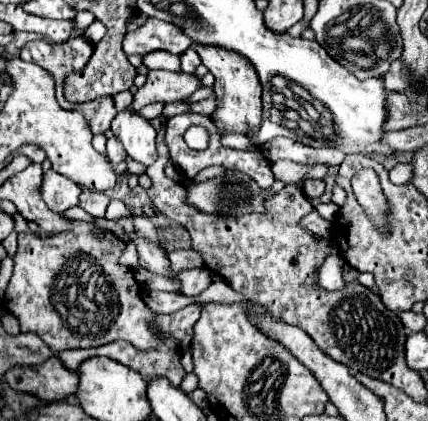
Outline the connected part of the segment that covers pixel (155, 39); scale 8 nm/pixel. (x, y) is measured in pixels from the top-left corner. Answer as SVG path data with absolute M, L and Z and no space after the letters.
M149 17L141 27L127 33L123 39L123 51L127 55L139 53L151 53L155 49L169 51L173 55L181 55L185 49L189 49L193 43L189 43L189 37L181 33L175 25L169 25L161 19Z

